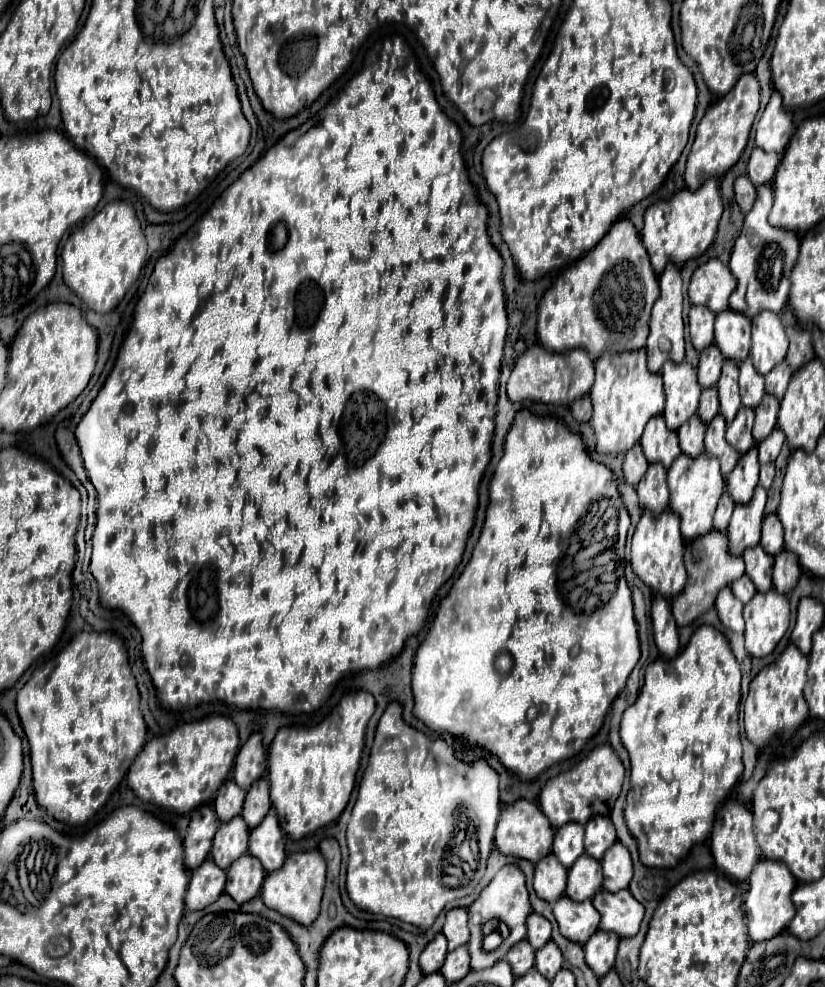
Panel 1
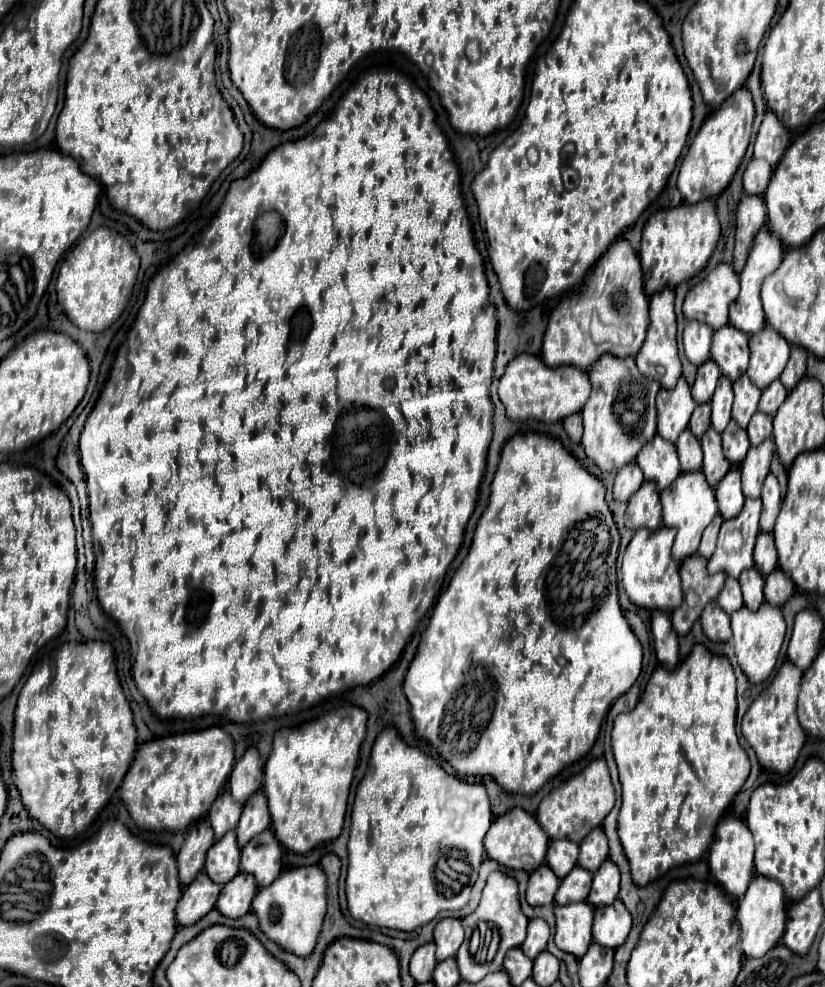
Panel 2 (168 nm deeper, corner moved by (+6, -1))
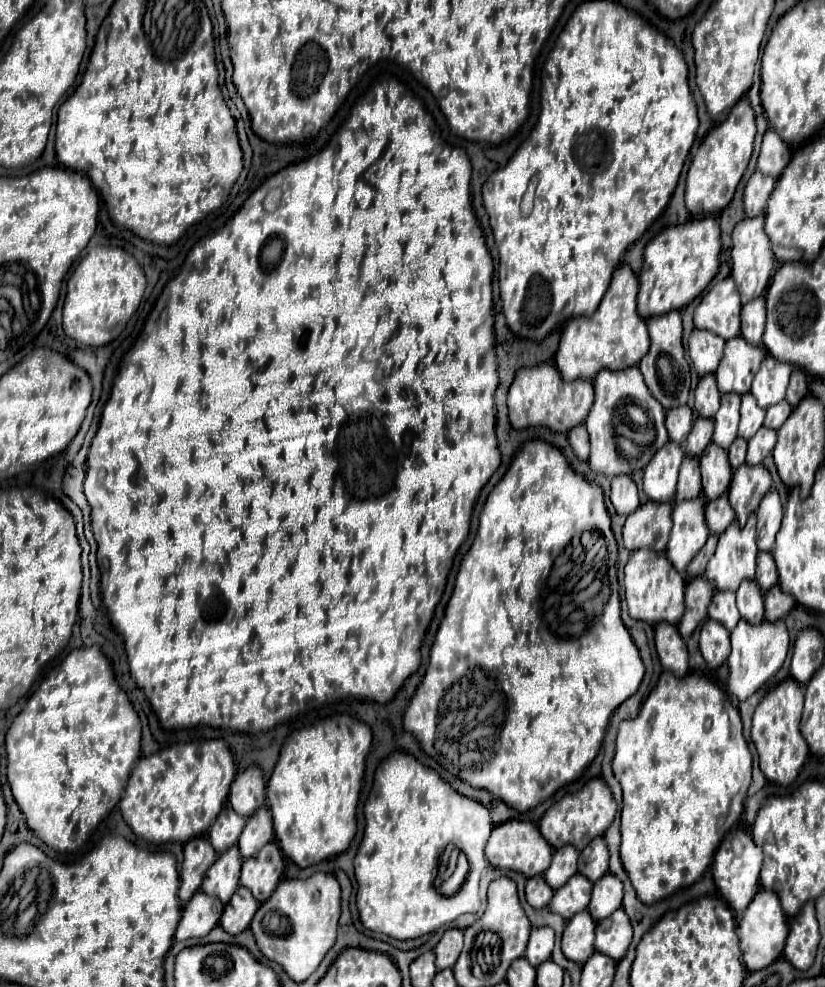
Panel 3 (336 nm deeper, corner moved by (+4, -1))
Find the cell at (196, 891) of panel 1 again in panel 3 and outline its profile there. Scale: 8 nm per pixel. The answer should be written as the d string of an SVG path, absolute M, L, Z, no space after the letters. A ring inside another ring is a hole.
M196 892L192 900L184 906L182 920L176 930L176 940L206 936L218 924L222 910L224 910L224 904L216 896Z

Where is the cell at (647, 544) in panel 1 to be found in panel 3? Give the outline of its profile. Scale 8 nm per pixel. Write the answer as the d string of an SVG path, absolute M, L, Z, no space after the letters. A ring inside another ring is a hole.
M648 548L642 552L632 552L626 564L626 604L628 614L636 620L644 620L648 624L676 624L684 612L684 586L686 578L666 560L664 552L650 552Z

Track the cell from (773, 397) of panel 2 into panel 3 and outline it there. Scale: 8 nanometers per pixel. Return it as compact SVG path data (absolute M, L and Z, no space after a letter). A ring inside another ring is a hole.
M782 400L778 406L772 406L772 408L766 412L764 426L772 428L772 430L778 430L778 428L780 428L780 426L786 422L786 418L790 416L790 412L792 412L790 404L788 404L786 400Z

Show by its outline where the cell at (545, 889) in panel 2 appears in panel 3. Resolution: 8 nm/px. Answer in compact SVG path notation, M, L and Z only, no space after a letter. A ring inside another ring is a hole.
M534 876L526 882L526 900L532 908L546 908L552 896L554 896L554 890L546 884L542 876Z

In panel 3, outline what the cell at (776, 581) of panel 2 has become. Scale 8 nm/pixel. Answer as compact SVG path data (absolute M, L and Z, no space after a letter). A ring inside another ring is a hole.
M778 584L770 588L764 596L766 596L766 616L764 616L766 622L784 620L786 614L796 606L796 600L790 594L784 594Z

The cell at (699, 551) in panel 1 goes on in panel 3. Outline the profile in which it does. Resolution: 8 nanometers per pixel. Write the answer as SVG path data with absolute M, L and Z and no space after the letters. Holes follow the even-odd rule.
M702 576L686 584L686 600L684 600L686 608L684 608L682 620L678 622L678 632L682 632L684 640L688 640L692 632L706 620L706 610L708 610L712 596L714 596L714 588Z

